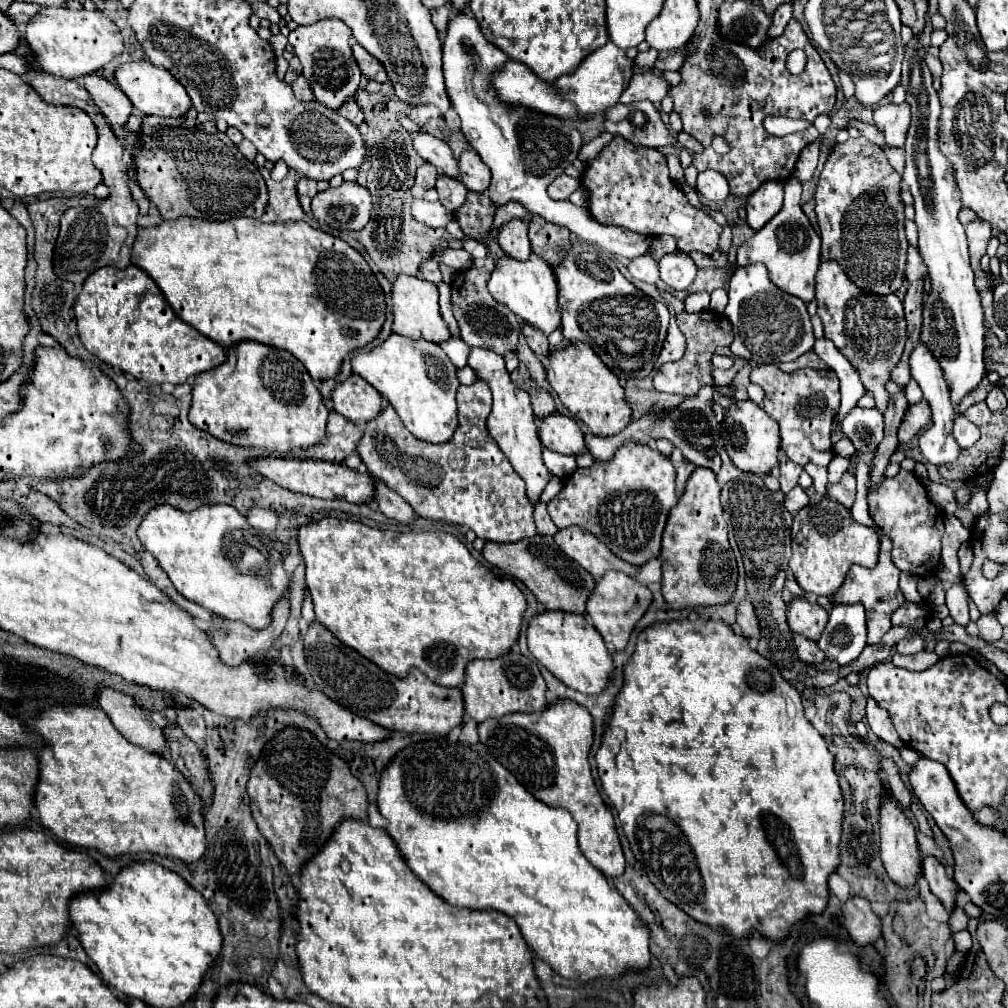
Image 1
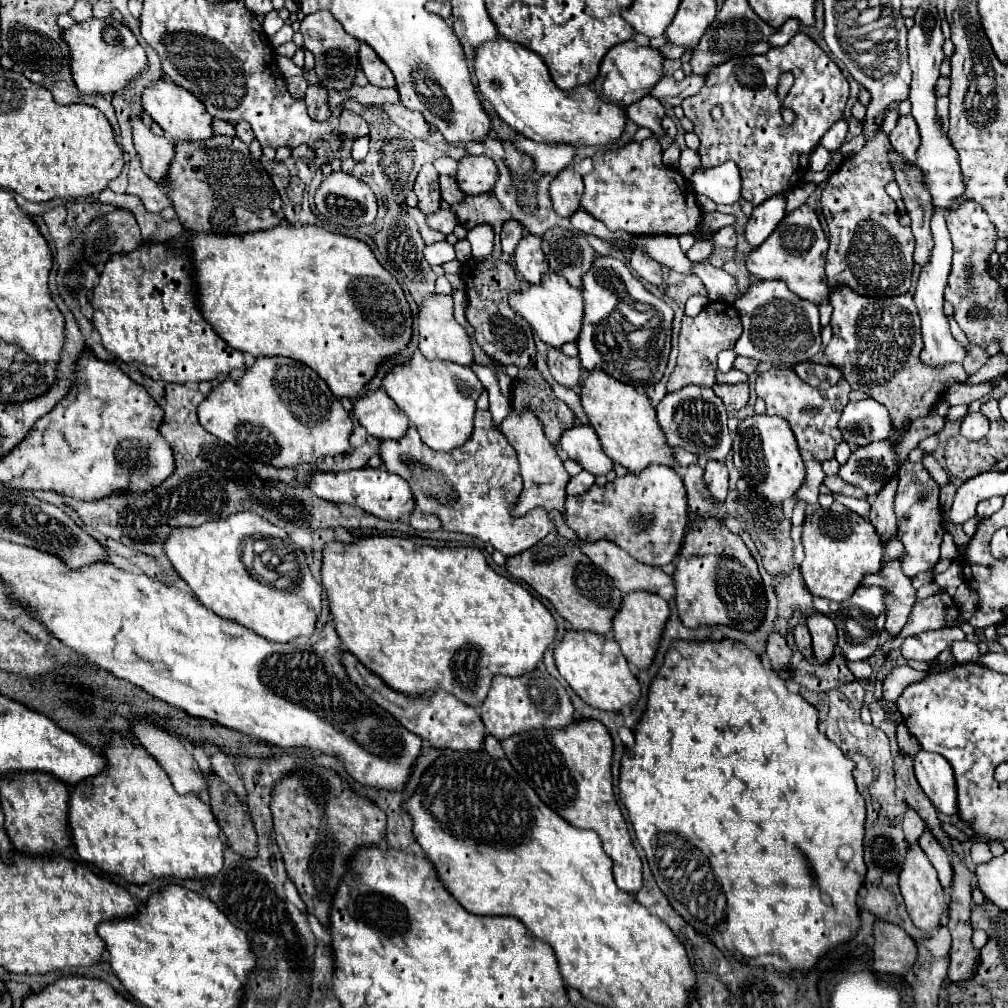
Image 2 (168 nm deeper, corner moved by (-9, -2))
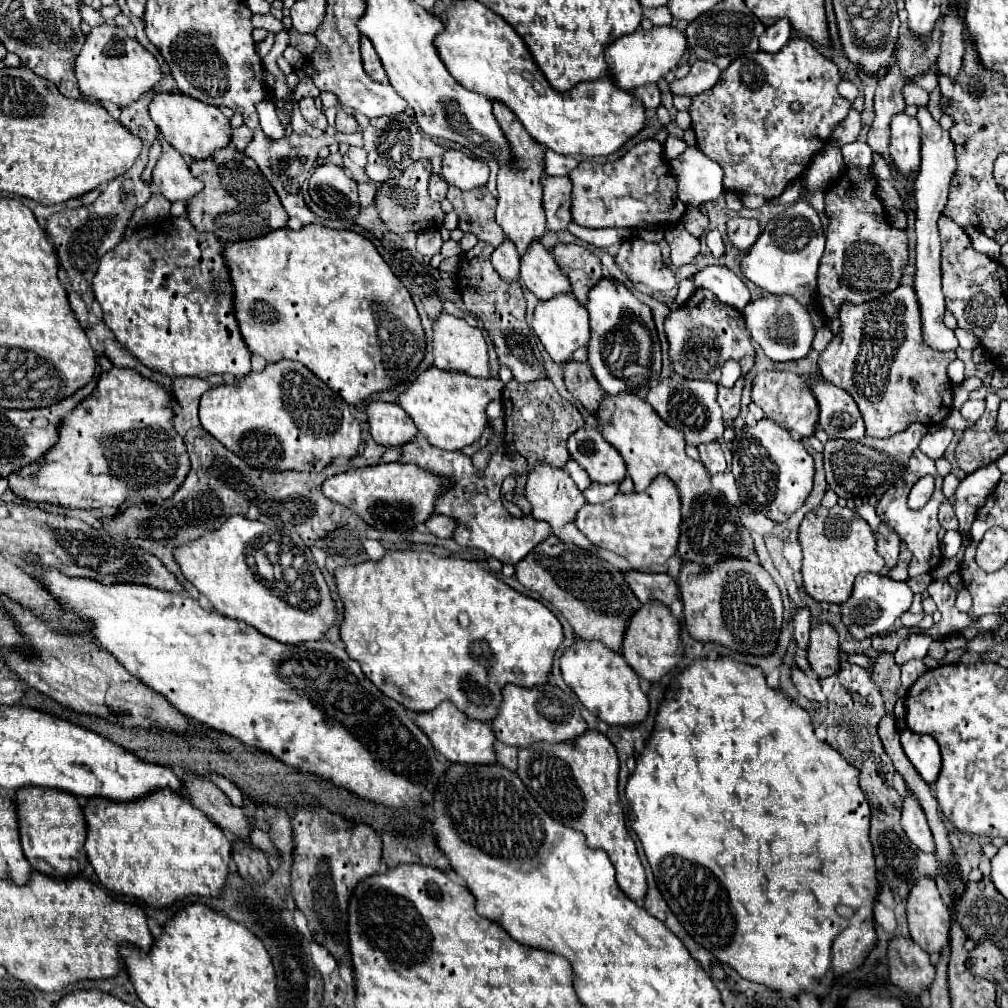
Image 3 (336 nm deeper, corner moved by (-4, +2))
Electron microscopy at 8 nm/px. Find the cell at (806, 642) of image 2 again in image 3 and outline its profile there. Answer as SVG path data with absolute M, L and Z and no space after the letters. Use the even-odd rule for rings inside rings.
M806 606L798 608L798 612L794 614L792 628L794 628L796 644L806 648L808 646L808 634L810 634L810 628L812 628L812 616L810 616L810 610Z

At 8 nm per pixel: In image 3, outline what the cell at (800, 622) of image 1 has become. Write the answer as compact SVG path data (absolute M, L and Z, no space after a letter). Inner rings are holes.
M822 622L816 624L810 632L810 644L808 644L808 662L812 666L812 672L818 678L834 676L840 670L840 644L838 644L838 632Z

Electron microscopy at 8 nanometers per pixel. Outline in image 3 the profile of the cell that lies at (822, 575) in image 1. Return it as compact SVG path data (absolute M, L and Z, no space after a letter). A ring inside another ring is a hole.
M848 506L818 508L816 512L810 512L800 524L798 540L804 554L804 588L816 602L842 604L850 598L854 578L860 572L882 572L884 568L884 560L876 552L874 532L870 530L868 522L852 512Z

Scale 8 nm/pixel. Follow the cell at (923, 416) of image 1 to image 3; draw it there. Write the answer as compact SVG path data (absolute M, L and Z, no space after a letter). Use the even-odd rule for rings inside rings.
M912 424L906 432L900 432L892 438L878 440L878 438L862 438L862 440L828 440L824 446L824 468L826 468L826 480L828 486L846 500L864 502L874 496L882 496L890 484L896 484L904 472L910 454L918 448L920 440L928 434L928 428L924 424ZM888 456L892 462L888 464Z

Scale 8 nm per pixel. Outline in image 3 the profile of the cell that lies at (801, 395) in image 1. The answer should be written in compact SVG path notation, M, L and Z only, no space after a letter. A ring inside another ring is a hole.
M758 372L754 382L752 382L752 402L760 406L766 414L766 418L774 420L788 432L792 432L798 440L812 436L814 426L818 422L818 402L810 392L810 386L806 384L804 378L792 374L792 372Z

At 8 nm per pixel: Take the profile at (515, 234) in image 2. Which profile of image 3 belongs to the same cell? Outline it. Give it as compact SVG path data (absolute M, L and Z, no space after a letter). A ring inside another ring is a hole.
M504 240L492 254L492 266L504 280L518 280L520 272L520 256L510 240Z

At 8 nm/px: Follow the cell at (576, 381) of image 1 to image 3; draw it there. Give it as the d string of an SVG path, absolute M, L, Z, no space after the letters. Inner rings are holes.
M606 394L598 410L598 418L602 436L622 454L636 492L646 490L660 474L668 476L676 484L682 502L682 534L678 542L682 562L696 562L702 568L712 568L718 560L730 556L756 560L754 540L740 524L738 508L732 508L732 504L728 504L720 492L712 492L710 474L706 472L704 464L686 456L682 432L670 428L654 412L654 408L650 408L650 404L640 400L636 394Z

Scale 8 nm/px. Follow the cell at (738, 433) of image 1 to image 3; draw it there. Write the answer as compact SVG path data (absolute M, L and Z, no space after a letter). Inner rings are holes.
M764 418L756 426L746 426L736 432L732 442L732 474L742 502L774 522L784 522L810 496L810 488L814 486L814 460L804 444L794 440L786 428Z

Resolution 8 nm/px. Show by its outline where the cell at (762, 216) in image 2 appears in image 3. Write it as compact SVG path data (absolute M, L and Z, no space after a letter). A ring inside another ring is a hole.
M734 216L726 222L726 234L734 248L748 250L760 236L760 226L756 220L746 220L746 218Z

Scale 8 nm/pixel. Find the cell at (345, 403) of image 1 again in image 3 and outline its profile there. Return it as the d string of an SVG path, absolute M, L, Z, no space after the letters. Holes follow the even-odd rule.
M370 402L368 424L372 438L382 446L402 446L416 436L416 426L398 404Z

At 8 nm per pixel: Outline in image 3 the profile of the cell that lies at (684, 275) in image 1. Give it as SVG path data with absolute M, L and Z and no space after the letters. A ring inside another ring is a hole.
M722 264L704 266L694 276L694 284L696 284L696 288L712 290L720 302L724 302L732 308L738 308L740 312L750 302L750 290L746 288L746 284L730 268L726 268Z

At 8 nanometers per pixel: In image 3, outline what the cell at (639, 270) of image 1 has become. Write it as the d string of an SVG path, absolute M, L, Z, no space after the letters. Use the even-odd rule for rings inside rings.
M638 236L628 238L622 242L614 260L638 292L666 294L676 286L674 272L662 262L658 244L644 242Z

